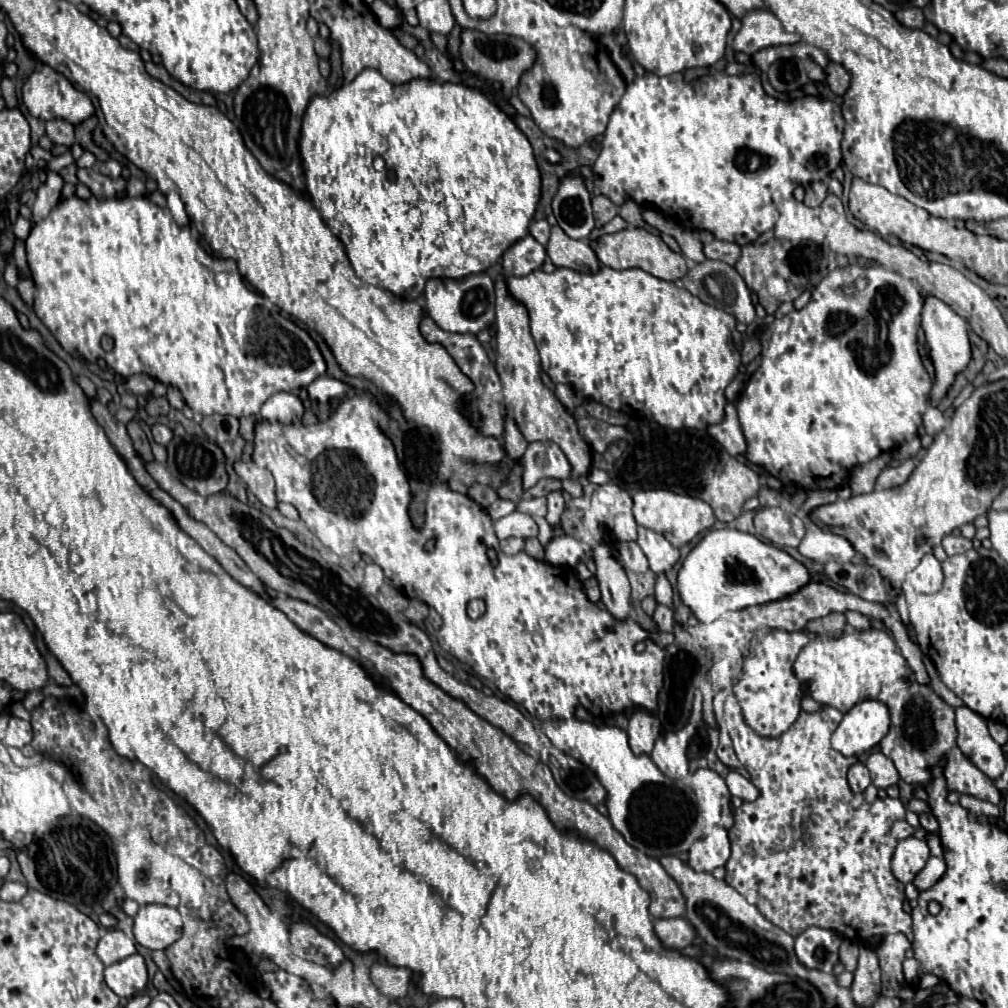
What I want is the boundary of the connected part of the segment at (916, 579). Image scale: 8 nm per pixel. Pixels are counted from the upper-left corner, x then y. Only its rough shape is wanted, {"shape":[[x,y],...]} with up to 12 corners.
{"shape":[[934,554],[910,574],[916,592],[934,594],[944,574]]}

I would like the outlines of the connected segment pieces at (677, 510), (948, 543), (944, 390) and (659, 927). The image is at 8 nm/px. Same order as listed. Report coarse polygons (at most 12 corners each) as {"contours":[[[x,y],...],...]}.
{"contours":[[[670,490],[631,493],[636,522],[682,548],[714,524],[712,508]],[[946,536],[942,546],[948,556],[972,548],[972,540],[964,536]],[[928,294],[922,330],[934,380],[930,404],[968,366],[968,326]],[[654,918],[666,950],[682,950],[696,936],[684,918]]]}

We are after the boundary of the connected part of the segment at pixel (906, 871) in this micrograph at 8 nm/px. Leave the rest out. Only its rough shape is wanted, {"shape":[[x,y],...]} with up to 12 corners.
{"shape":[[922,838],[900,840],[890,862],[898,882],[922,870],[930,850]]}

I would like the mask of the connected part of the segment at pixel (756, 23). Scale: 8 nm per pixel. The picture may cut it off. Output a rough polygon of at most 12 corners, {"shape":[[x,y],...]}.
{"shape":[[750,10],[734,36],[736,52],[800,42],[770,10]]}

